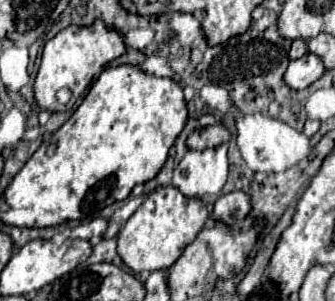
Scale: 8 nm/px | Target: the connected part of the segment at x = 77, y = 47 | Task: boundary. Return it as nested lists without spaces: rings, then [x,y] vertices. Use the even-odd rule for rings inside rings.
[[[94,20],[90,26],[74,26],[72,24],[64,30],[60,30],[52,40],[46,42],[44,52],[42,52],[42,62],[38,68],[36,82],[34,82],[34,94],[36,94],[38,104],[50,112],[68,110],[74,104],[74,100],[84,94],[84,90],[94,80],[94,76],[100,74],[108,62],[116,60],[124,52],[126,52],[126,42],[124,42],[122,32],[104,24],[102,20]],[[60,88],[72,90],[72,100],[66,106],[62,106],[56,100],[56,92]]]

